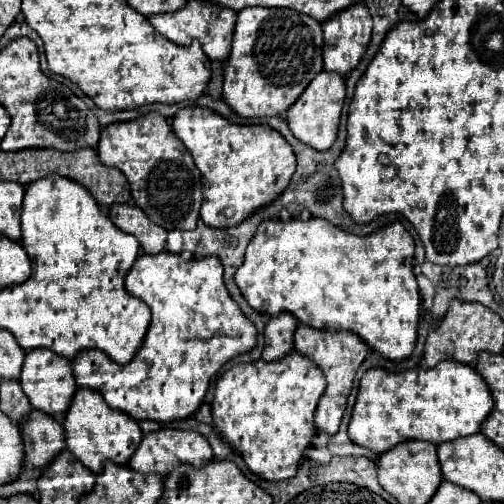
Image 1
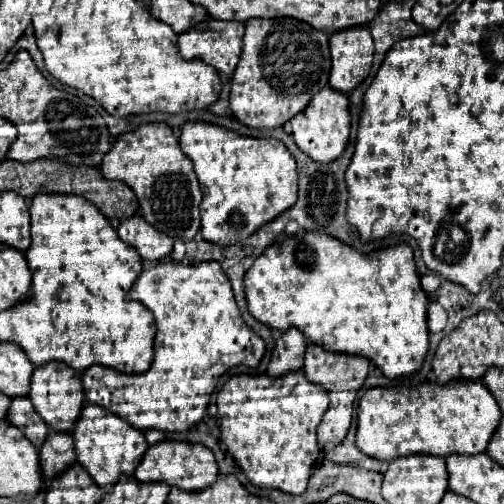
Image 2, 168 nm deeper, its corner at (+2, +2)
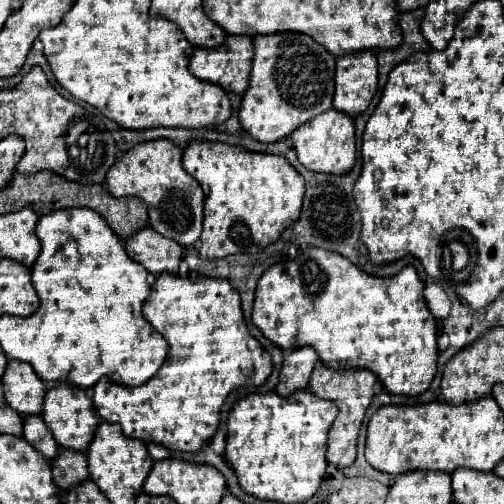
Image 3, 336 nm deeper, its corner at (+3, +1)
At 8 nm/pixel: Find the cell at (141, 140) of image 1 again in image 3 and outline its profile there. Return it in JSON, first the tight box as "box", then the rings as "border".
{"box":[106,140,204,248],"border":[[[170,140],[144,142],[128,150],[106,176],[108,192],[116,198],[136,196],[150,208],[150,226],[176,240],[184,248],[192,248],[202,232],[204,192],[200,184],[182,168],[182,150]]]}

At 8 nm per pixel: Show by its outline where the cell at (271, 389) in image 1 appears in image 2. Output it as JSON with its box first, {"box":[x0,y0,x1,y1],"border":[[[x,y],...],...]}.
{"box":[217,371,329,495],"border":[[[289,371],[283,377],[269,375],[233,375],[225,381],[223,389],[217,393],[217,411],[221,423],[221,445],[235,457],[237,465],[243,469],[247,479],[257,487],[279,489],[291,495],[299,495],[307,487],[307,479],[311,467],[319,461],[319,443],[315,437],[315,429],[327,411],[329,395],[321,385],[311,383],[303,371]]]}

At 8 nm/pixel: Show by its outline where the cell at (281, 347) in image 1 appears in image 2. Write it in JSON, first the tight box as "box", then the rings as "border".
{"box":[267,327,307,377],"border":[[[289,327],[287,331],[283,331],[275,341],[267,375],[275,377],[275,375],[285,375],[287,371],[301,369],[305,345],[307,345],[307,337],[299,333],[299,329]]]}

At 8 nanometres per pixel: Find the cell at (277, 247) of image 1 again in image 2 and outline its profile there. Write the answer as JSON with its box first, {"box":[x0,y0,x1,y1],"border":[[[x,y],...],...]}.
{"box":[243,231,429,379],"border":[[[305,231],[303,235],[285,237],[283,241],[271,243],[245,273],[243,289],[249,313],[261,323],[279,331],[285,331],[285,327],[297,327],[311,343],[317,343],[327,351],[365,355],[389,379],[417,371],[429,349],[429,297],[421,289],[413,249],[407,243],[365,255],[327,233]]]}

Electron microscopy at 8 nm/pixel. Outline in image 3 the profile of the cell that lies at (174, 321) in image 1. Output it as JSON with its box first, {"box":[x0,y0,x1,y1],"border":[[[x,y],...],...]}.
{"box":[92,272,272,452],"border":[[[164,272],[156,278],[142,312],[150,326],[170,342],[170,350],[160,368],[160,376],[156,374],[146,384],[136,388],[118,386],[110,380],[100,380],[92,388],[94,408],[102,420],[120,424],[122,432],[128,438],[142,440],[146,444],[154,442],[168,450],[198,452],[214,438],[220,424],[220,412],[228,394],[242,386],[262,386],[272,372],[272,358],[248,332],[238,292],[226,280],[206,276],[202,280],[190,280]]]}

